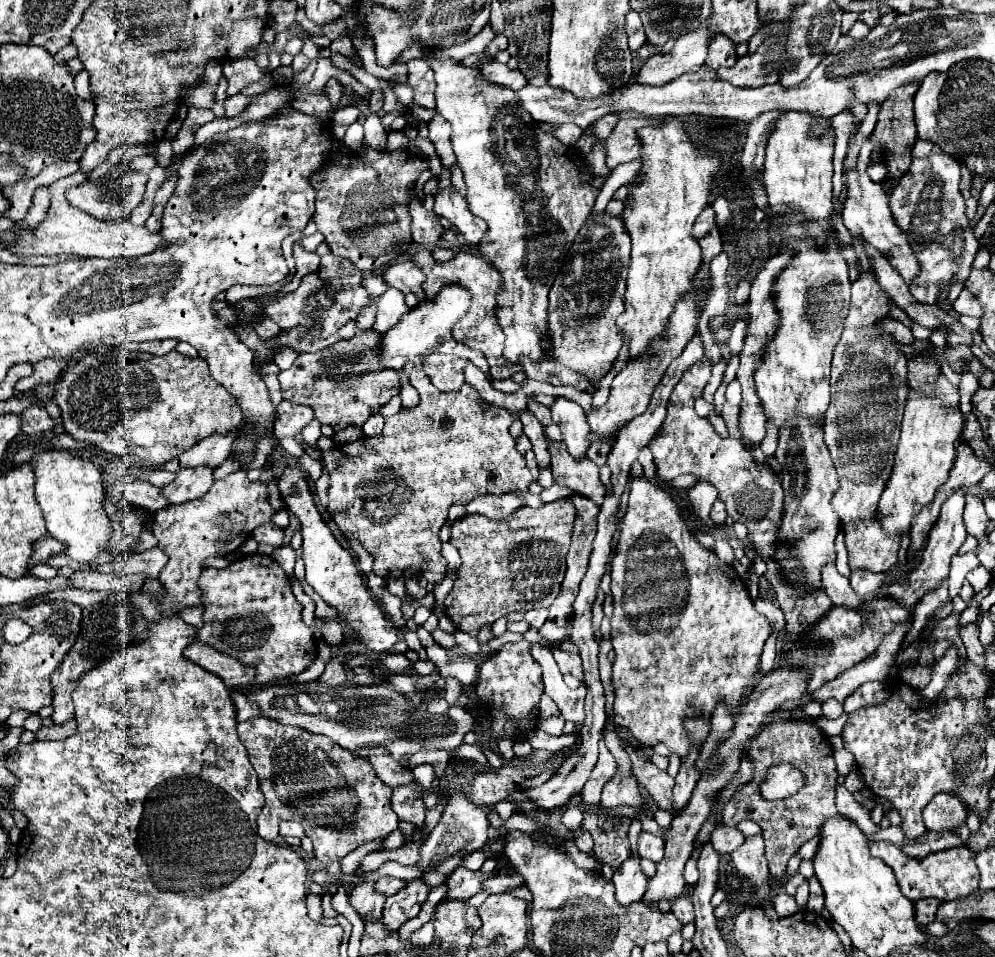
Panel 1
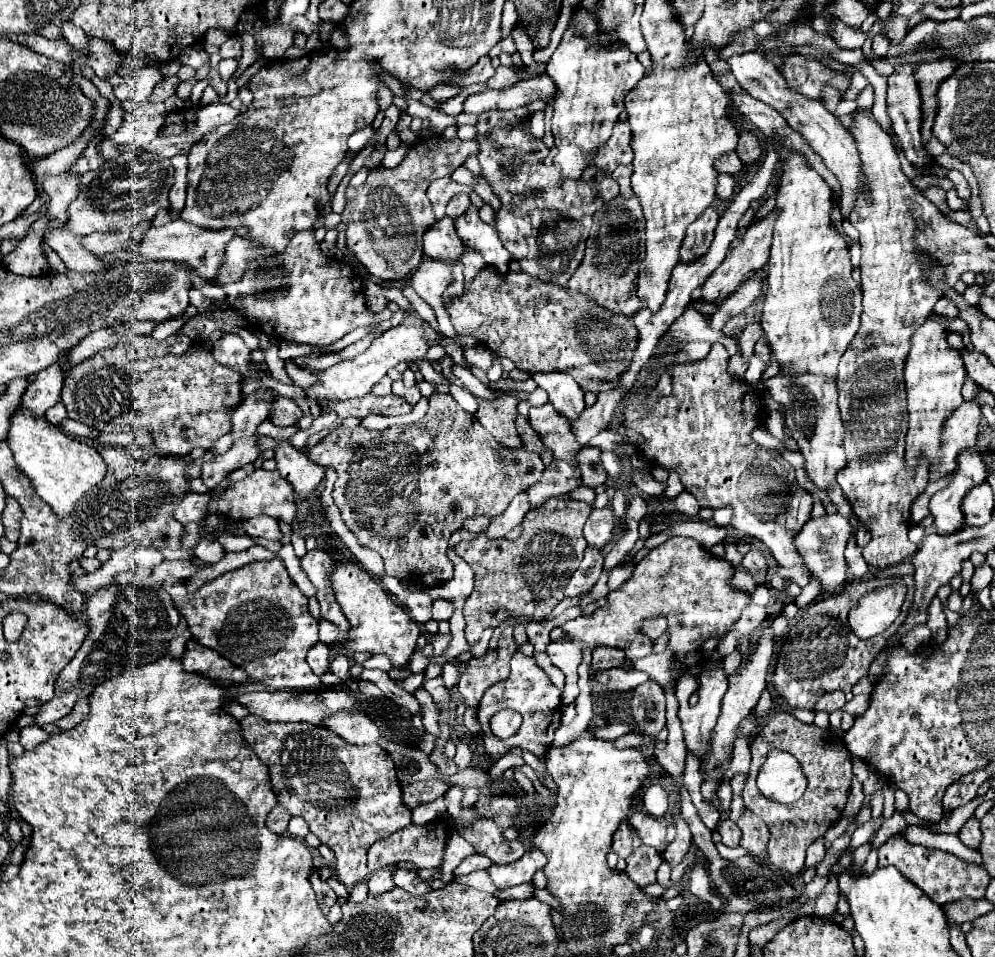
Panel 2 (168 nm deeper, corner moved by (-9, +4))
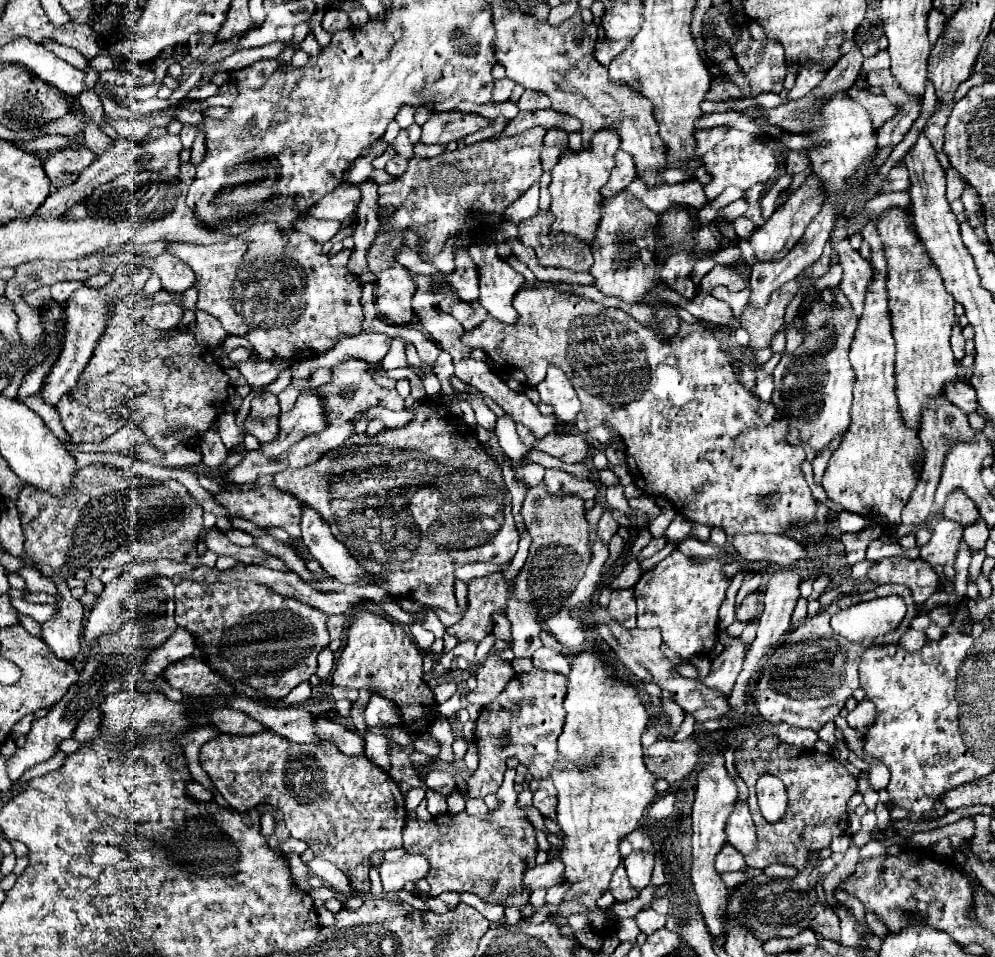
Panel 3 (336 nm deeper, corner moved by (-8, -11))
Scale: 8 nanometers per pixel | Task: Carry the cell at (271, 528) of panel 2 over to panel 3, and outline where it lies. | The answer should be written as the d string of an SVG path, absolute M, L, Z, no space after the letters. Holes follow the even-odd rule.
M230 528L230 530L226 530L224 534L228 536L230 542L234 542L234 544L238 544L238 546L254 546L254 536L250 536L250 534L242 532L242 530Z

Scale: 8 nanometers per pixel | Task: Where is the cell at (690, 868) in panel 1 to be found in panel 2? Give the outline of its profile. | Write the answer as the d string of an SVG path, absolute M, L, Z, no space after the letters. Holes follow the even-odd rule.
M718 842L716 844L716 848L721 857L729 859L730 861L735 861L740 857L750 854L749 851L743 849L741 846L738 846L736 848L729 848L725 846L722 842Z

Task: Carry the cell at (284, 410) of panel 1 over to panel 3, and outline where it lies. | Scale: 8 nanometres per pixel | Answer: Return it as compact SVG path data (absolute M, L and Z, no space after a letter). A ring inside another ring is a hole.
M252 416L244 418L244 432L256 436L260 442L272 442L278 436L278 418L256 420Z

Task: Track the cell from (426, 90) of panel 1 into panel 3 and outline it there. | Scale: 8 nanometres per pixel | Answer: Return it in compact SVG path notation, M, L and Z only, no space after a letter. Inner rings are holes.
M508 78L496 80L496 82L494 82L492 100L494 100L494 102L506 102L506 100L510 98L510 94L512 94L512 88L514 88L514 86L516 86L516 84L514 84L512 80L508 80Z

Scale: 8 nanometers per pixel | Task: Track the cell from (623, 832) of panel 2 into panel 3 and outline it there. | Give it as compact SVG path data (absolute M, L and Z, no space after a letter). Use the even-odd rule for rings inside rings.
M622 864L616 868L616 872L614 872L614 876L612 876L612 882L610 882L610 888L608 888L608 890L612 892L612 896L616 898L616 902L630 902L630 900L638 898L638 894L640 894L640 892L636 892L636 890L630 886L628 876L626 876Z

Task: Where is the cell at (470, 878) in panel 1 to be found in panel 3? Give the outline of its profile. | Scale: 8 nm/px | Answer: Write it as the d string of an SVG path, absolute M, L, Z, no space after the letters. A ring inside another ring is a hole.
M550 860L542 866L534 866L530 868L530 872L524 874L524 884L526 888L550 888L554 884L562 884L564 882L564 864L560 860Z

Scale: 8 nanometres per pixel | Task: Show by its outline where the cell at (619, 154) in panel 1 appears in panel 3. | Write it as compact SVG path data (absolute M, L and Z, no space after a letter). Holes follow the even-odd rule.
M624 150L616 152L616 168L600 192L604 198L611 198L624 190L636 178L636 169L633 157Z

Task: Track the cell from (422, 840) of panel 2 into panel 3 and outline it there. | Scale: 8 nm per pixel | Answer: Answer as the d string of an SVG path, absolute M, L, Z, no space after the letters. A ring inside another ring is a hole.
M506 770L504 782L496 792L500 808L492 812L490 820L480 820L468 814L442 814L428 822L408 820L404 828L404 848L410 854L422 854L430 862L426 876L430 884L430 896L442 892L472 892L489 903L504 906L522 906L530 898L530 890L524 888L522 878L528 866L534 866L536 858L536 832L526 820L524 812L516 806L518 794L514 790L514 770Z

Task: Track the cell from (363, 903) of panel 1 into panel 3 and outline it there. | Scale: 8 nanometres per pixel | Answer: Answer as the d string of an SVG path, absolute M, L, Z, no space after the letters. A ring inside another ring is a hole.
M404 854L398 862L386 862L380 866L380 878L384 892L398 892L406 882L417 882L428 874L428 860L420 854Z

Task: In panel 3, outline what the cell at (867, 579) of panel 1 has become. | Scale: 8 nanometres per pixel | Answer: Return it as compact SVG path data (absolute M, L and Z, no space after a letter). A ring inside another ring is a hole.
M872 524L872 526L868 526L866 530L862 530L858 534L844 534L842 544L844 544L844 550L846 550L848 566L854 566L856 562L864 560L868 544L872 540L880 538L880 534L882 534L882 526L878 526L878 524Z

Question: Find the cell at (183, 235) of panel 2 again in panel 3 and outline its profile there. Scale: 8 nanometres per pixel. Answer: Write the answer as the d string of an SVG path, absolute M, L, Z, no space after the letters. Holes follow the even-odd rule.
M262 222L256 224L256 236L252 230L246 230L226 244L172 244L170 252L180 256L180 260L196 272L196 308L218 318L228 334L246 336L260 360L306 358L310 354L330 350L340 338L362 332L360 324L364 314L360 304L360 282L348 272L348 268L332 268L328 254L324 254L322 246L308 234L294 232L288 240L282 240L282 232L276 224Z

